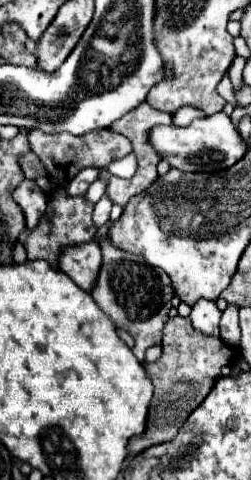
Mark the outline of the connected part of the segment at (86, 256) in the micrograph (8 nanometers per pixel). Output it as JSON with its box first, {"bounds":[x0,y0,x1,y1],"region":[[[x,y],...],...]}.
{"bounds":[59,239,101,291],"region":[[[95,239],[77,245],[67,245],[59,253],[59,267],[71,279],[77,279],[77,285],[85,291],[91,291],[95,271],[99,271],[99,261],[101,255]]]}

